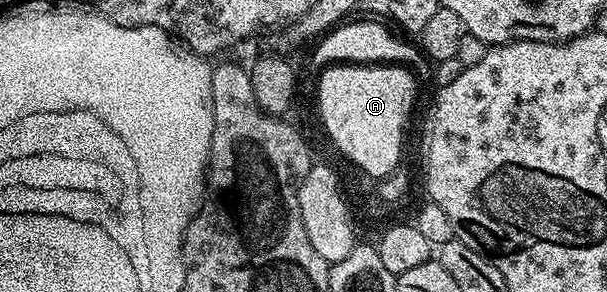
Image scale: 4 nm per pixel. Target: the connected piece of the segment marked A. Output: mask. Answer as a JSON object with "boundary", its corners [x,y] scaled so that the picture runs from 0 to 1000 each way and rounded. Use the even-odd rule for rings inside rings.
{"boundary":[[[601,226],[596,240],[552,240],[527,291],[527,390],[537,394],[540,449],[550,452],[554,500],[575,527],[580,555],[603,562],[608,589],[647,582],[662,548],[662,449],[682,370],[680,243],[662,226]]]}

